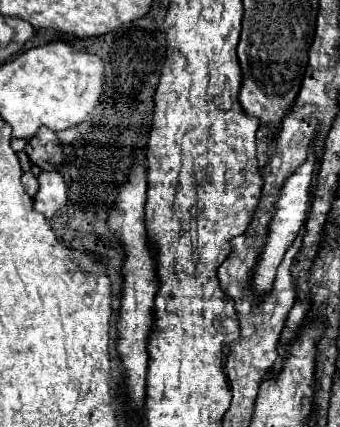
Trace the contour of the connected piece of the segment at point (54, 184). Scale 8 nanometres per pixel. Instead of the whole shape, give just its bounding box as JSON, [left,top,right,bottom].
[35,171,67,221]

